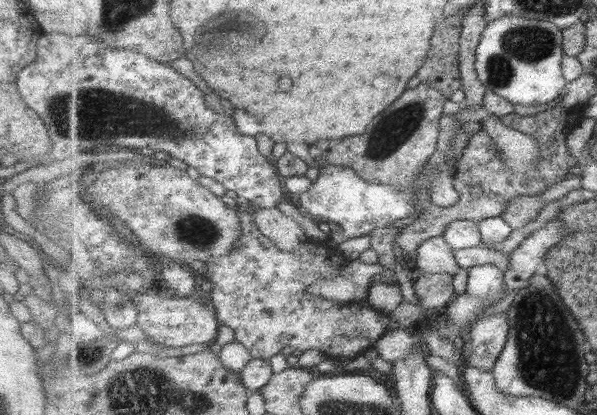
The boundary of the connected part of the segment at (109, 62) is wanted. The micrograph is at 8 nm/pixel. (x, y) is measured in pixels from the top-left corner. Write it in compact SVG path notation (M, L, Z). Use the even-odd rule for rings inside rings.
M76 22L68 25L68 32L63 37L65 41L63 38L53 37L45 29L37 39L35 61L20 69L16 77L19 96L25 105L37 113L47 128L53 145L48 152L49 167L52 164L58 167L66 157L86 155L93 147L100 148L103 145L114 148L117 145L127 145L133 150L150 148L165 152L199 171L200 176L215 179L229 194L245 198L254 208L277 207L281 199L289 198L274 161L259 153L257 139L241 133L231 115L219 115L217 111L209 109L205 105L206 95L203 91L168 63L136 51L107 49L95 43Z

